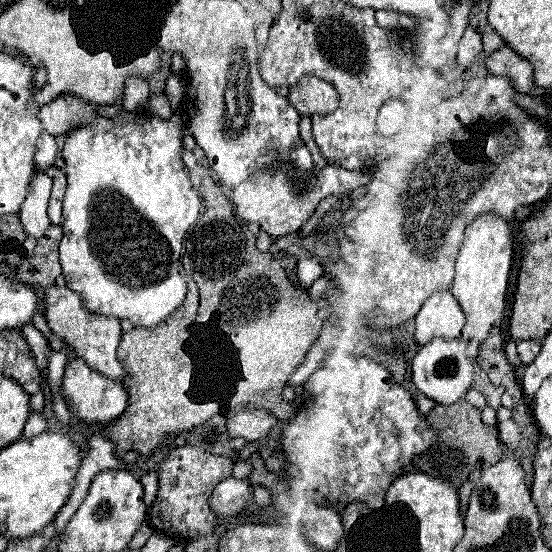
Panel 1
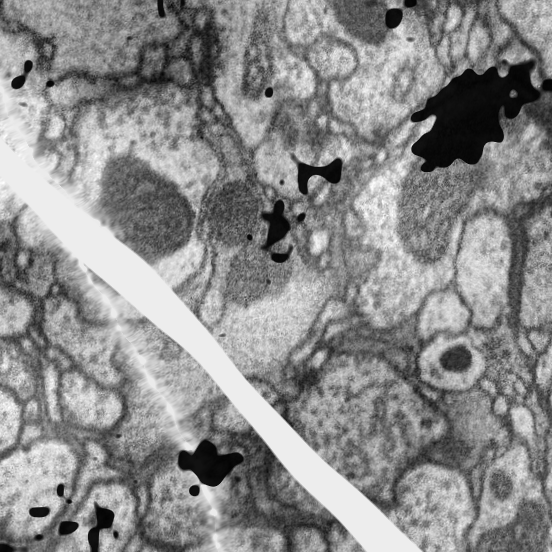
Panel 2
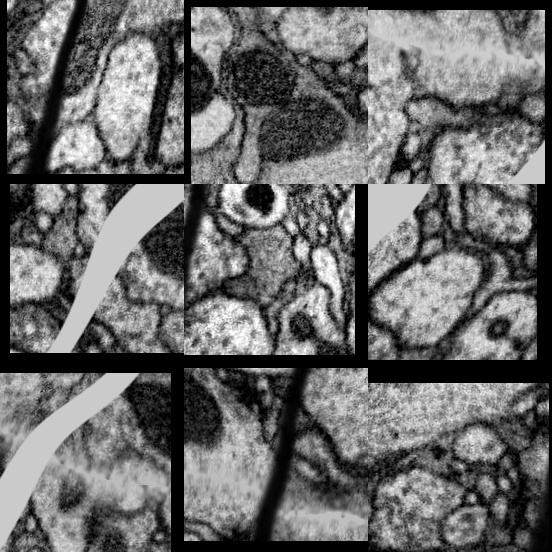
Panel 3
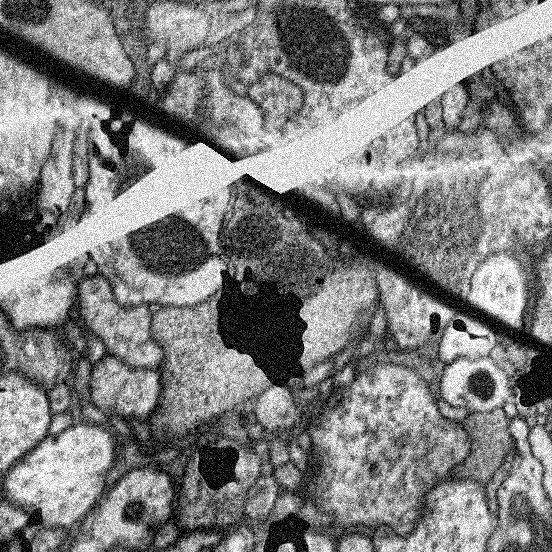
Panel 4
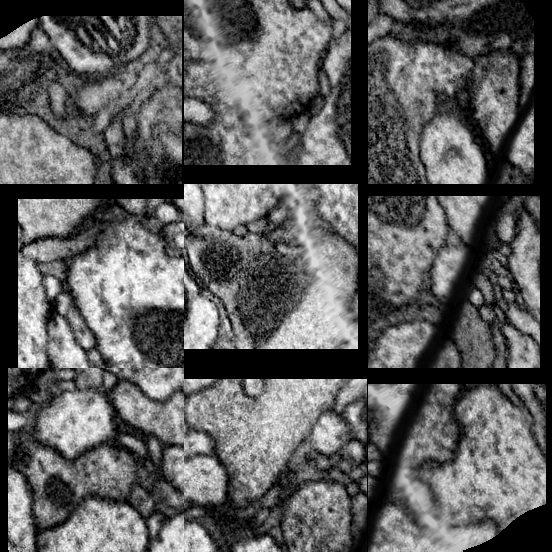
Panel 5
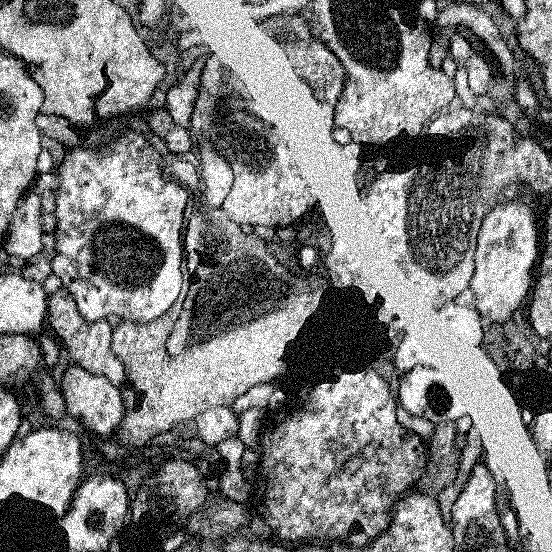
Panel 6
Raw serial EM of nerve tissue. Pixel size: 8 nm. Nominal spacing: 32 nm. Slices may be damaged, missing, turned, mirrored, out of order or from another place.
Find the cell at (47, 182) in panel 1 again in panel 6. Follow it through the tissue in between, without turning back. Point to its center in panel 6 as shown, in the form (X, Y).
(24, 242)

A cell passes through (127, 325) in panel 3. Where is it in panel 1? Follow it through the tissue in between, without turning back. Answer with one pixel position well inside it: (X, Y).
(95, 338)

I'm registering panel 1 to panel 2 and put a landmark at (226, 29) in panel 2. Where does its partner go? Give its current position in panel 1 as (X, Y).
(204, 70)

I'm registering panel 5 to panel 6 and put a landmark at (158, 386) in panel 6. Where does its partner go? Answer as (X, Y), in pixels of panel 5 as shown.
(254, 431)

